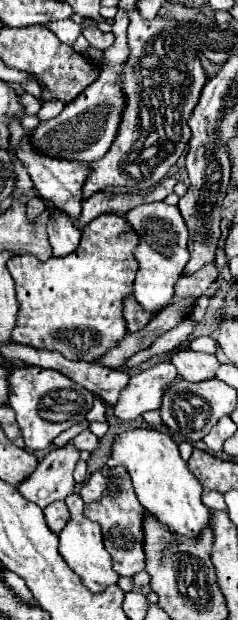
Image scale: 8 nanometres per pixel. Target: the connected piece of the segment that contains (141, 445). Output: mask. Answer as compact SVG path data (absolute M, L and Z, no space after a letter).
M135 428L119 434L107 466L117 464L125 464L129 470L141 506L167 526L169 532L189 538L199 538L203 534L209 524L209 508L201 502L203 486L189 472L187 462L179 456L177 444L167 434L153 428Z

